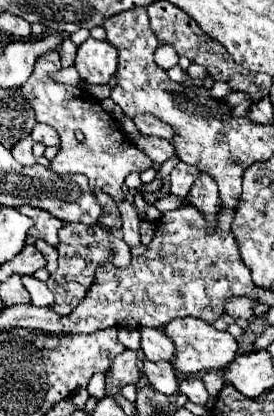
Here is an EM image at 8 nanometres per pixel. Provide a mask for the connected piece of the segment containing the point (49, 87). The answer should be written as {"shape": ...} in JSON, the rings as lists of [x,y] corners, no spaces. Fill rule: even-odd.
{"shape":[[[48,52],[46,56],[40,56],[36,60],[32,76],[26,80],[22,86],[22,92],[30,100],[36,120],[42,124],[52,126],[60,134],[60,146],[62,150],[58,156],[52,160],[50,168],[56,174],[84,174],[90,182],[92,190],[102,190],[114,198],[114,202],[126,202],[126,194],[122,190],[124,178],[128,172],[142,172],[152,166],[150,156],[146,156],[142,150],[138,150],[114,124],[116,120],[100,106],[96,98],[90,94],[82,92],[80,88],[60,84],[50,78],[52,72],[58,72],[60,66],[60,56],[58,52]],[[76,132],[84,134],[84,140],[76,140]]]}

